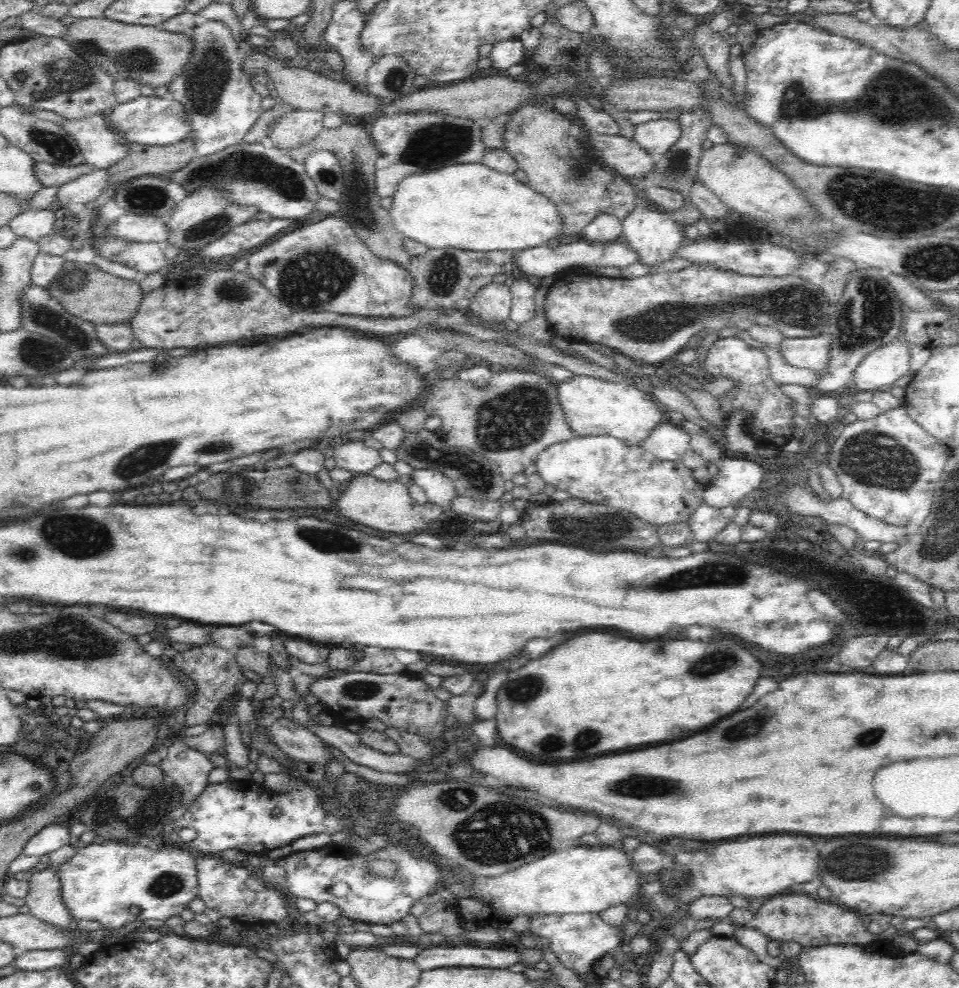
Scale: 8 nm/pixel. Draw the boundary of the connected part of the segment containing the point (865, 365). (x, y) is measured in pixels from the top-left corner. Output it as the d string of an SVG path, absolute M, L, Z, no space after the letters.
M900 338L864 356L851 376L853 390L874 393L891 388L898 378L910 372L908 345Z

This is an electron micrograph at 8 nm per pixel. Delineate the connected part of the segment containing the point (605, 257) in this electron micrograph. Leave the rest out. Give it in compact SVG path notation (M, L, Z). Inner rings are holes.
M582 239L574 240L570 243L562 243L552 249L547 244L540 245L515 254L515 266L521 274L533 280L542 279L550 274L556 274L566 267L574 267L574 264L587 264L587 266L617 266L626 268L628 264L636 262L638 257L628 245L622 240L608 244L593 245Z

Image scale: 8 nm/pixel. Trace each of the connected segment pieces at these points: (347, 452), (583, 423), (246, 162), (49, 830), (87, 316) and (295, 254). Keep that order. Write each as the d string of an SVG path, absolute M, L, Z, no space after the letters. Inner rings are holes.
M357 435L356 440L346 440L335 445L336 467L358 475L368 475L371 470L383 463L380 454L367 441Z
M573 374L566 382L557 383L557 395L565 420L574 436L608 435L624 441L624 444L627 445L640 445L643 440L648 438L652 430L666 421L667 414L652 400L650 394L642 392L637 386L638 384L630 382L630 380L608 382L593 376Z
M266 141L263 142L241 142L232 144L224 150L214 152L208 156L195 155L190 162L172 170L170 182L180 184L186 192L186 197L199 188L214 187L219 190L219 196L225 198L227 204L238 205L240 207L254 207L259 214L268 214L273 218L302 218L308 212L315 212L314 204L320 199L314 181L306 174L303 163L296 162L290 152L280 150L271 146Z
M68 819L54 822L37 832L26 844L22 853L27 857L40 857L50 854L62 846L68 844L70 833L68 832Z
M65 261L56 278L46 286L50 297L54 297L64 311L95 325L118 324L133 317L142 297L136 280L118 277L104 271L93 263Z
M330 216L330 218L324 218L322 222L316 222L316 224L310 224L310 226L306 226L306 228L294 230L294 232L290 232L290 234L278 238L276 242L268 244L266 248L258 248L258 250L248 253L245 257L247 259L247 275L264 284L278 300L281 300L296 312L336 312L336 314L346 314L346 316L374 316L374 318L376 318L376 316L382 316L384 318L396 316L396 318L398 318L399 316L406 316L413 312L413 310L408 307L408 300L410 300L412 294L413 274L400 267L400 265L396 265L394 261L383 261L376 257L376 255L366 247L364 241L356 236L356 233L354 233L354 229L350 227L350 224L344 222L342 218Z

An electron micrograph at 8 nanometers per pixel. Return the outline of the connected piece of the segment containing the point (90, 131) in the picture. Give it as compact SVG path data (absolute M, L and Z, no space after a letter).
M105 114L85 119L71 119L63 124L76 139L84 160L96 169L107 169L124 160L130 152L128 144L118 143L117 134L107 129Z

